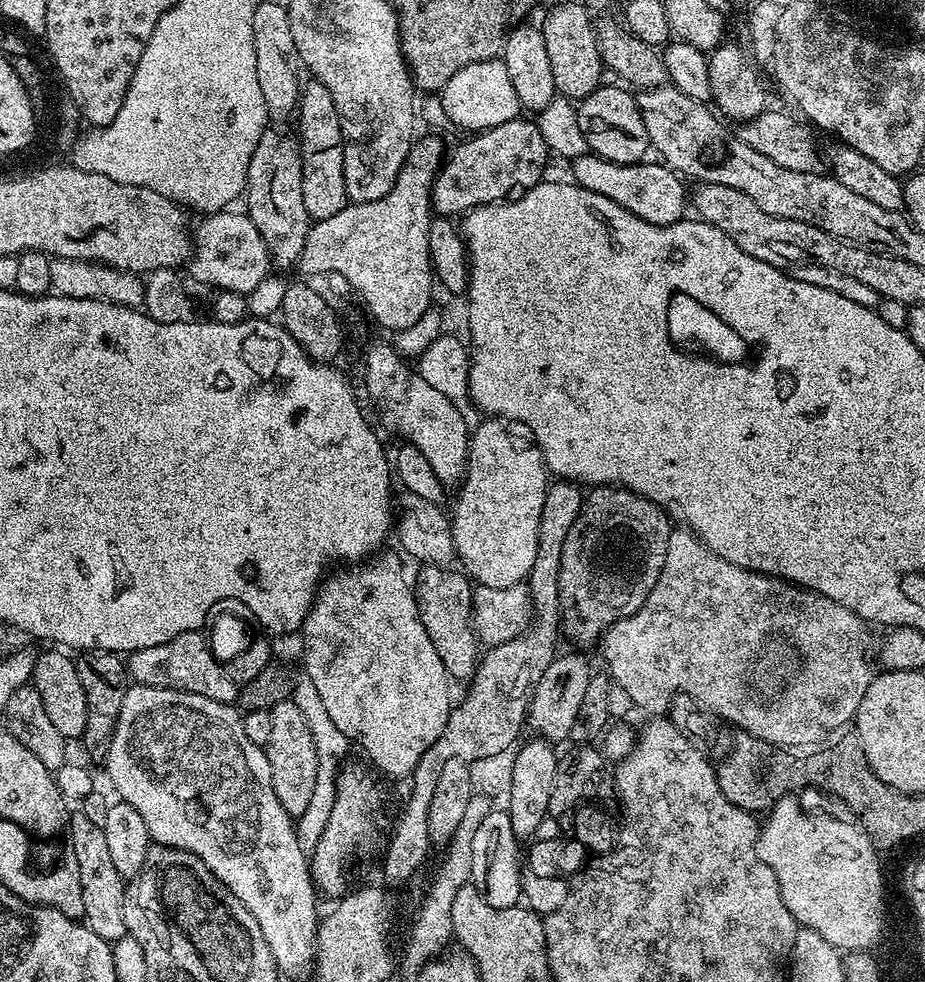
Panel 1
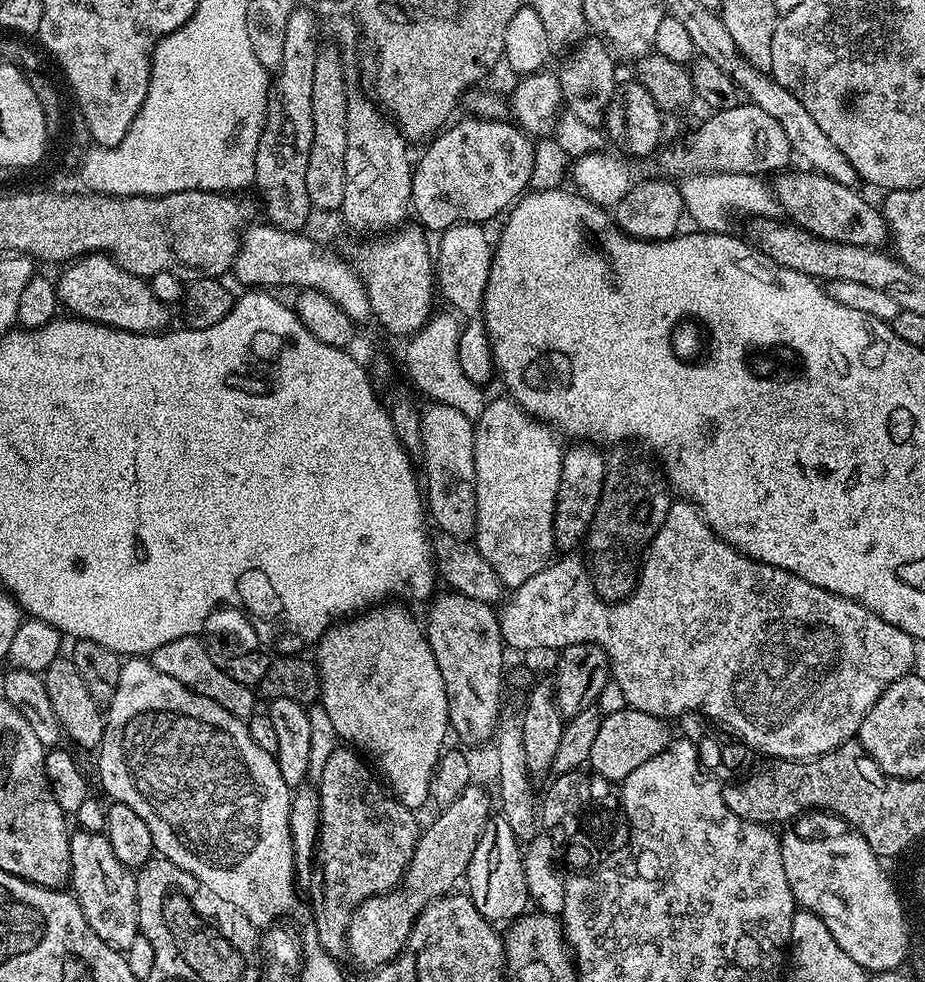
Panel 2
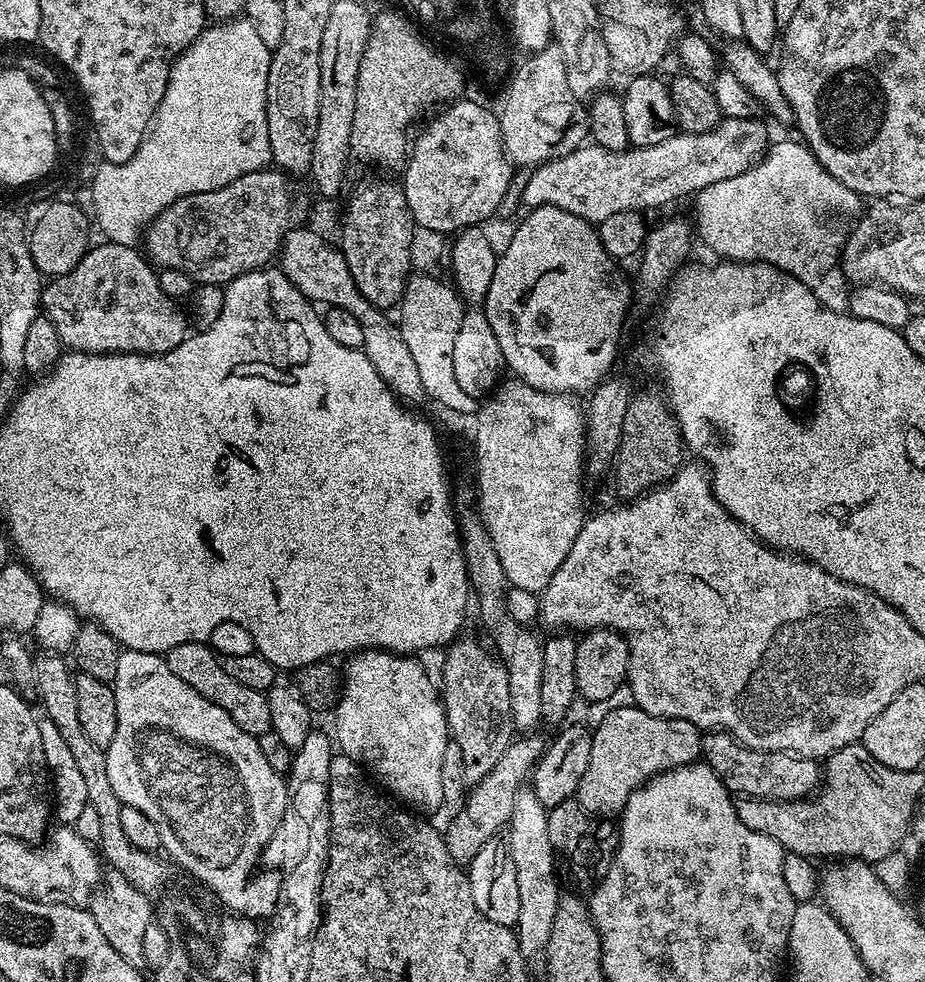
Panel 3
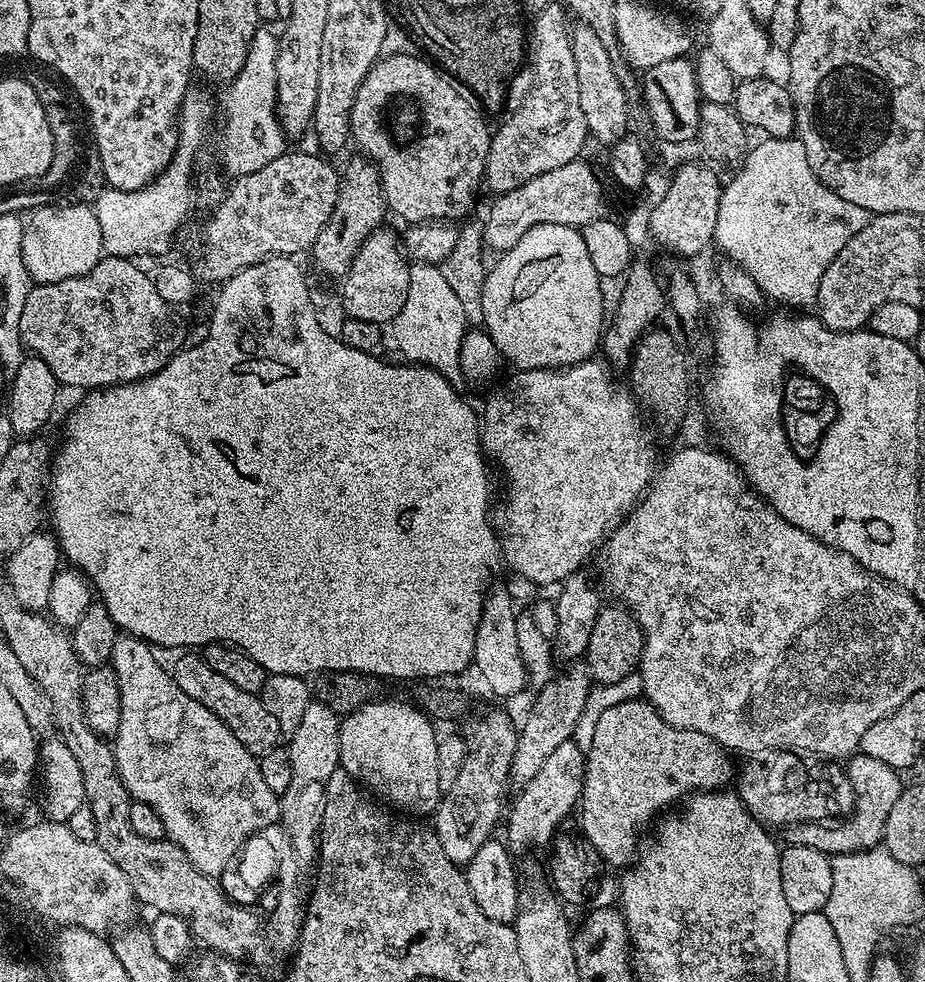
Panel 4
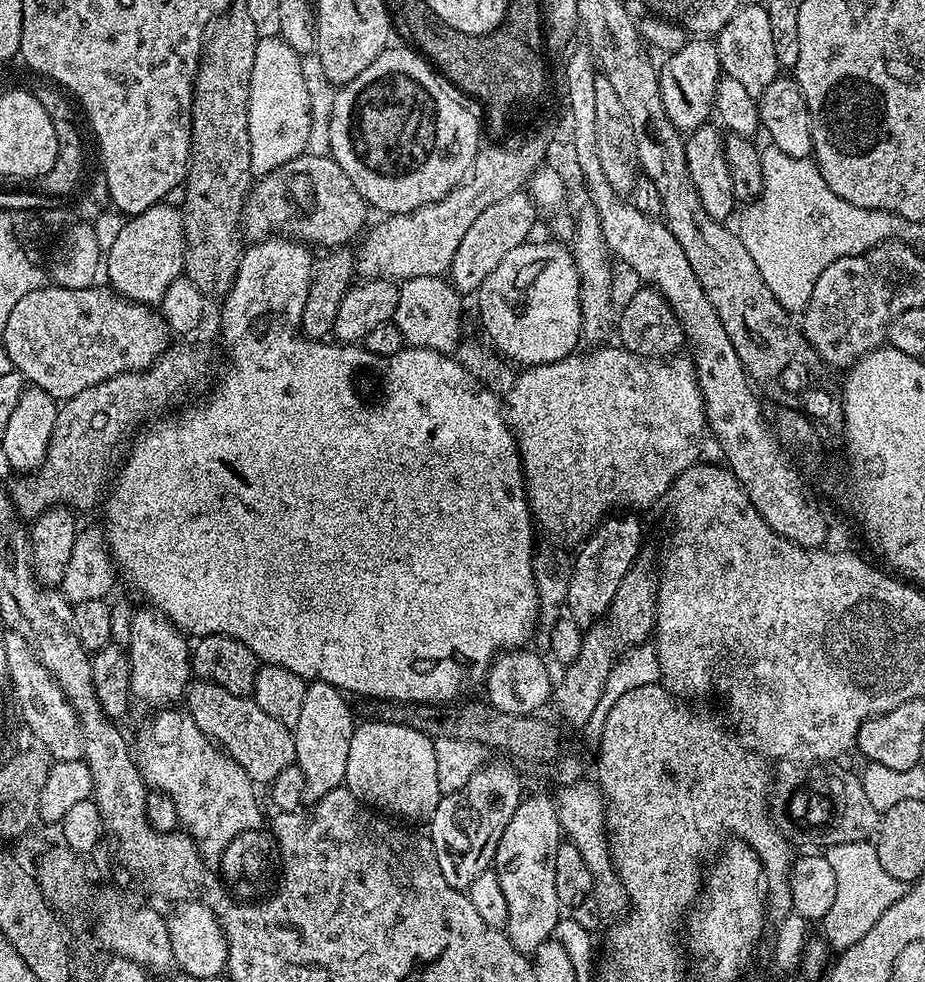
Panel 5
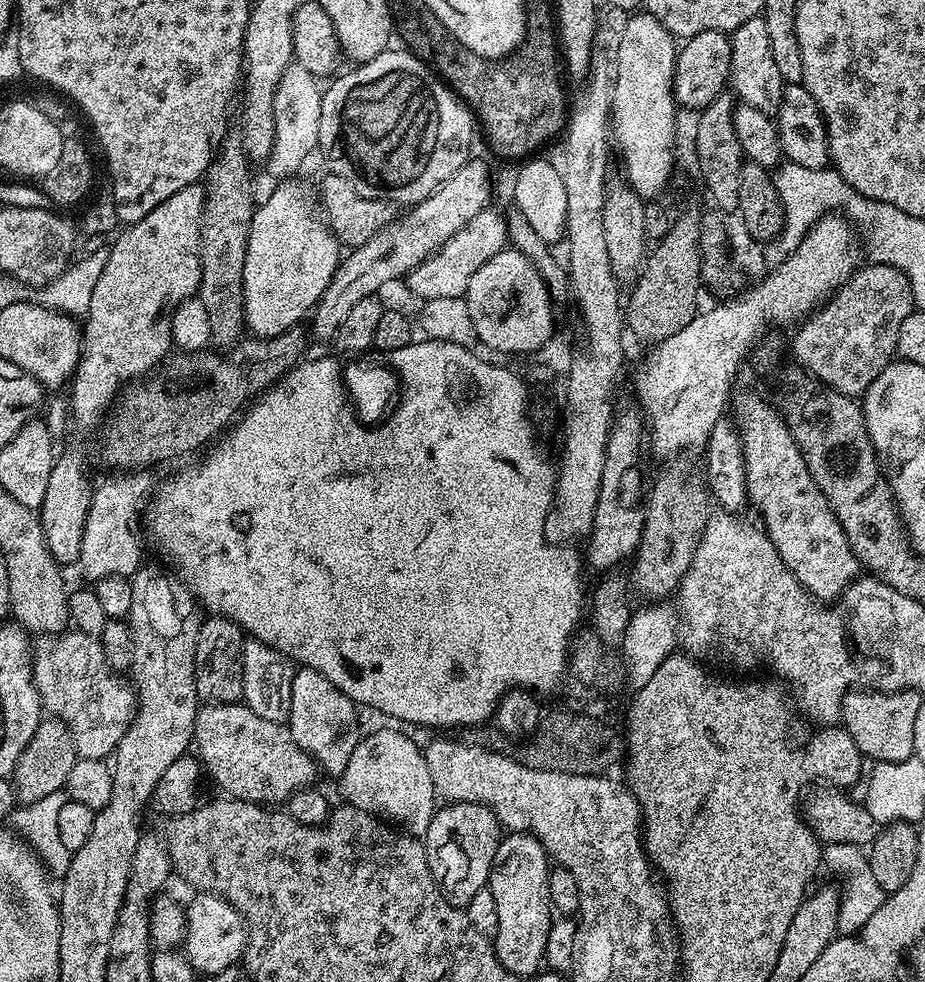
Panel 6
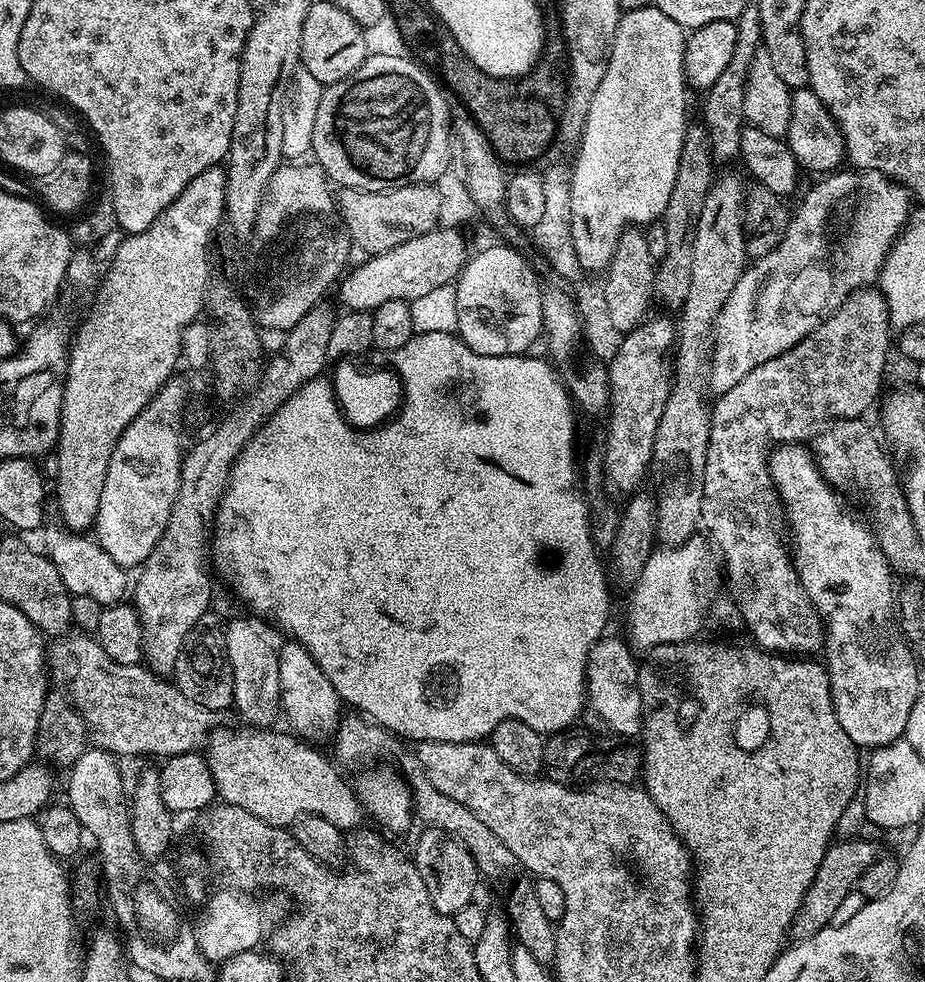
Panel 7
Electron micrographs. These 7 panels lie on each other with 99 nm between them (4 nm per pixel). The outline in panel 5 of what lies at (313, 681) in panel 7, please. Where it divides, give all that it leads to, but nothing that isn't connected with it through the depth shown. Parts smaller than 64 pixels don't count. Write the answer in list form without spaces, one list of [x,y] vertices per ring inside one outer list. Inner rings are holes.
[[[321,680],[308,684],[306,698],[302,698],[302,714],[294,729],[296,738],[296,765],[306,774],[306,793],[309,797],[319,798],[330,794],[330,790],[341,787],[346,778],[346,757],[350,754],[350,738],[354,727],[352,708],[347,704],[345,693]]]

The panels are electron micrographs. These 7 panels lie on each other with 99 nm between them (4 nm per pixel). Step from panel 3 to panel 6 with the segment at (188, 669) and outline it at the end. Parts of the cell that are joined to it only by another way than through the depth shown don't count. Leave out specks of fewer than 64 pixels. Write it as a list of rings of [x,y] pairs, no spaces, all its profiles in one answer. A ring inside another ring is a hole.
[[[243,702],[235,704],[205,703],[196,713],[196,734],[194,748],[198,759],[212,780],[221,788],[221,793],[237,800],[249,800],[251,804],[261,806],[280,806],[287,801],[293,792],[307,788],[318,773],[318,765],[294,742],[292,731],[278,722],[270,722],[270,718],[262,718],[254,714]]]

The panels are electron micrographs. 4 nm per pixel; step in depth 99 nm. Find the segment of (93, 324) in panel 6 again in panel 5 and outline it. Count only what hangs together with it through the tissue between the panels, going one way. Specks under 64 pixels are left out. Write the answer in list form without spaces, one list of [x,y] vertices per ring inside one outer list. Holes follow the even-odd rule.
[[[161,202],[150,206],[142,214],[125,219],[122,230],[118,230],[118,238],[114,238],[114,246],[106,250],[107,283],[127,300],[138,300],[149,306],[159,305],[166,294],[166,286],[174,282],[174,278],[185,275],[184,259],[188,243],[184,237],[184,214],[179,207],[171,208],[171,203]]]

